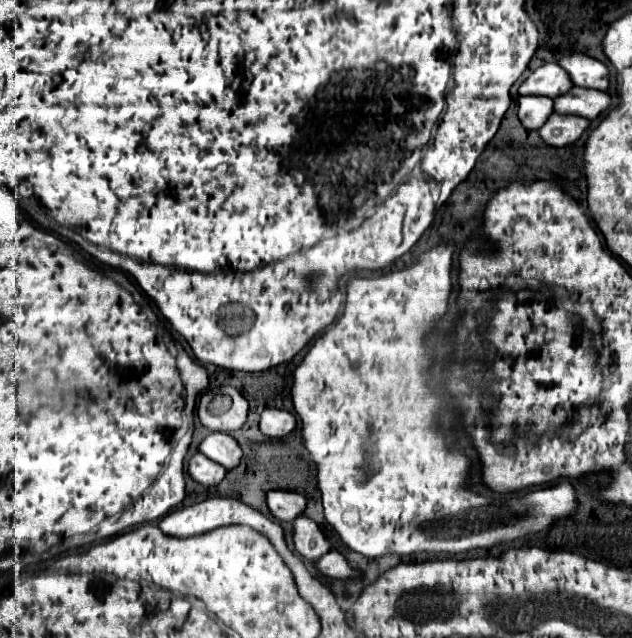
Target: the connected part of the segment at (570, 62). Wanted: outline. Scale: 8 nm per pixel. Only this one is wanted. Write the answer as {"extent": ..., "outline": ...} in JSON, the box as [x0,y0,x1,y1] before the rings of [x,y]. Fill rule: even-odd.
{"extent":[558,54,610,90],"outline":[[[570,54],[558,62],[566,72],[570,74],[572,82],[582,88],[594,88],[594,90],[608,90],[610,86],[610,72],[608,68],[586,54]]]}

